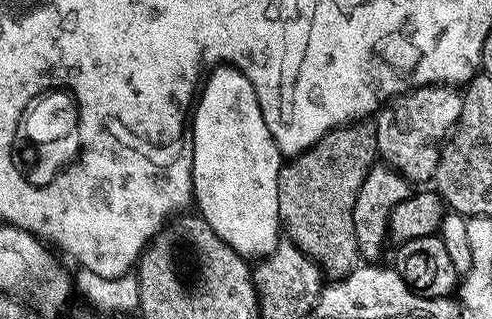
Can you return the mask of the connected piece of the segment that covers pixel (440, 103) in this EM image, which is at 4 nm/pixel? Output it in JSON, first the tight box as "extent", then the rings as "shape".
{"extent":[376,85,461,185],"shape":[[[453,85],[416,87],[390,99],[376,112],[377,153],[413,185],[425,185],[434,178],[441,149],[461,116],[461,95]]]}

